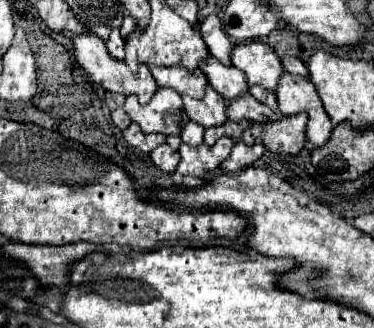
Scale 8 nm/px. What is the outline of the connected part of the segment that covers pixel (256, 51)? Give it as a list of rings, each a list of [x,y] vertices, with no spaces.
[[[258,40],[240,42],[232,50],[232,66],[242,70],[248,78],[248,86],[260,84],[268,90],[276,90],[282,74],[282,62],[276,52]]]

